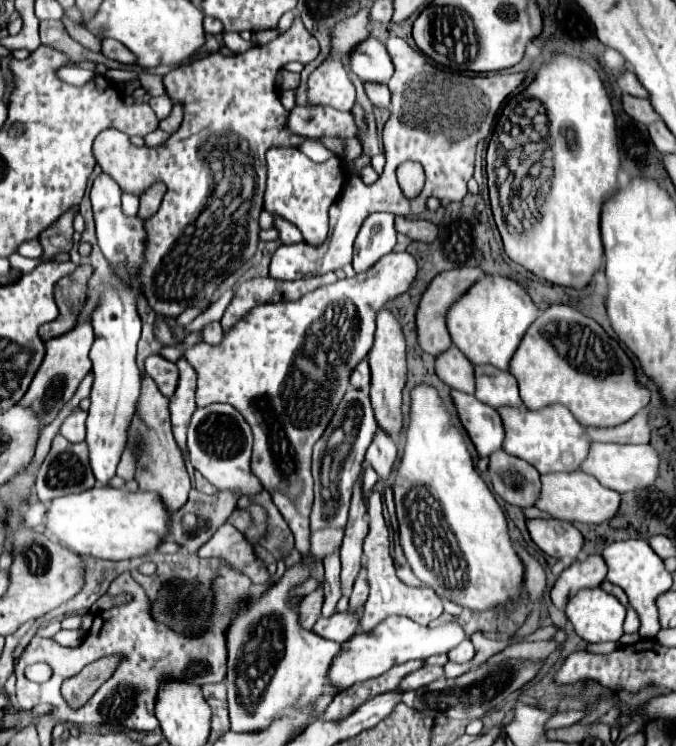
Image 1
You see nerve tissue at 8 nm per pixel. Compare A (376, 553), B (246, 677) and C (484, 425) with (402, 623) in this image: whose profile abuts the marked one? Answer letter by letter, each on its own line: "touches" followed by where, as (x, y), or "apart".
A: touches (399, 615)
B: touches (328, 669)
C: apart

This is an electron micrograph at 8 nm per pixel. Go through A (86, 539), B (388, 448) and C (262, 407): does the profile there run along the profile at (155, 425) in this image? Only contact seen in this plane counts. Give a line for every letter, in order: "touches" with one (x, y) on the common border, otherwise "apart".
A: touches (160, 498)
B: apart
C: apart

